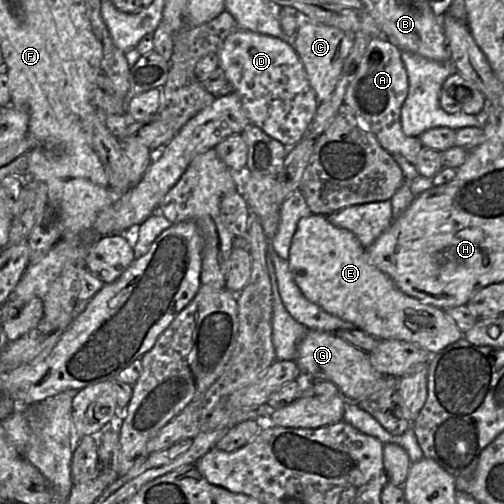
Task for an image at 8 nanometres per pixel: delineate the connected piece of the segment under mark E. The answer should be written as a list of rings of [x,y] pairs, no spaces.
[[[311,214],[300,219],[287,261],[295,283],[309,301],[379,340],[412,343],[435,355],[465,338],[444,310],[404,294],[388,275],[370,263],[367,249],[357,237],[333,225],[327,216]]]

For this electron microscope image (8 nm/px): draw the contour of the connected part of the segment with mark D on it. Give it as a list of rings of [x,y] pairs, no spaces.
[[[239,27],[224,40],[216,54],[219,67],[239,96],[251,123],[287,148],[297,144],[309,129],[320,102],[293,46],[280,38]]]

